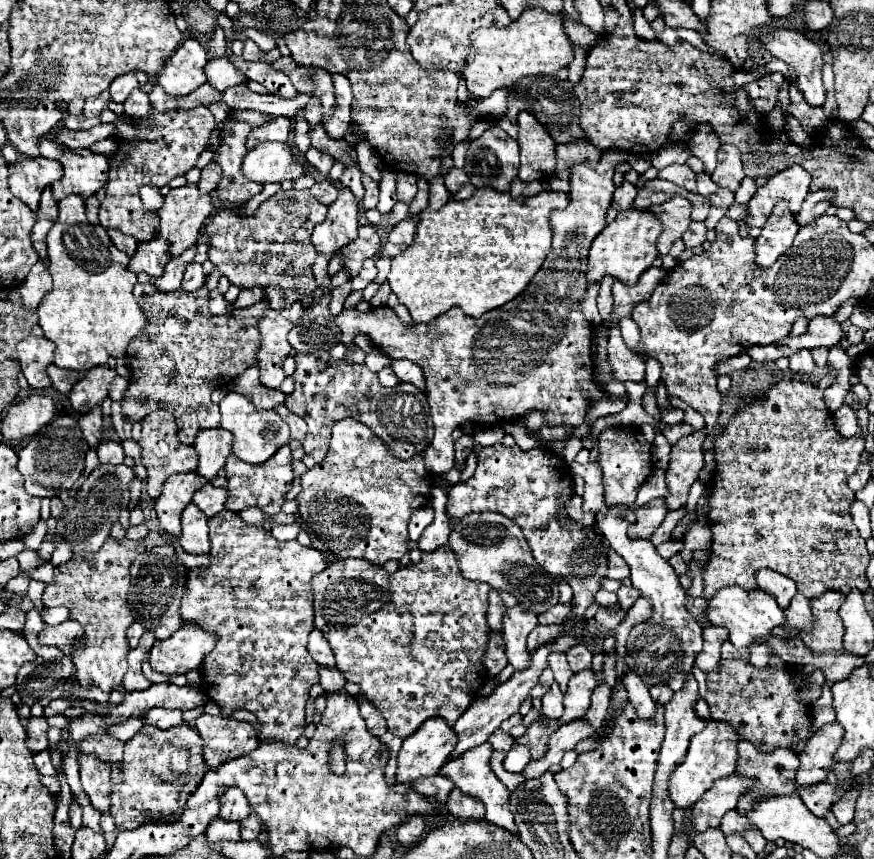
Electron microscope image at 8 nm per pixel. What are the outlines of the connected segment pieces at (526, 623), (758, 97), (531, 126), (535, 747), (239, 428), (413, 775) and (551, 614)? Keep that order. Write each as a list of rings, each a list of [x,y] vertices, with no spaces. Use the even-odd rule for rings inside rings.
[[[522,605],[506,609],[506,613],[504,613],[502,637],[506,641],[506,657],[518,671],[522,671],[530,665],[526,637],[536,625],[538,625],[536,613],[532,609],[524,609]]]
[[[772,73],[746,84],[744,88],[749,94],[752,107],[762,115],[770,113],[778,102],[778,92],[785,81],[783,74]]]
[[[522,111],[518,115],[518,143],[520,143],[520,171],[522,181],[548,181],[556,167],[556,143],[542,123]]]
[[[544,714],[541,715],[541,723],[538,722],[533,723],[528,727],[528,731],[520,737],[520,739],[516,739],[516,743],[524,743],[524,745],[528,745],[530,747],[530,751],[532,751],[532,759],[538,759],[538,757],[542,757],[544,755],[544,751],[546,751],[546,741],[548,741],[548,737],[550,737],[550,733],[560,725],[560,723],[550,723],[550,719],[548,719]]]
[[[228,393],[222,401],[220,401],[220,413],[222,413],[222,429],[228,429],[234,435],[234,443],[232,443],[232,453],[246,461],[246,463],[264,463],[266,459],[270,459],[282,445],[288,445],[290,441],[290,429],[288,425],[282,421],[280,415],[276,415],[274,411],[258,411],[244,395],[238,393]]]
[[[438,717],[426,719],[426,723],[422,723],[422,727],[418,727],[418,731],[414,731],[402,743],[402,749],[398,753],[396,781],[398,783],[412,783],[416,779],[436,775],[440,771],[440,767],[450,759],[450,751],[454,751],[454,743],[458,743],[458,735],[454,735],[452,727],[446,721],[442,721]]]
[[[560,603],[554,605],[550,611],[546,611],[546,617],[550,623],[554,623],[556,619],[562,623],[568,615],[570,615],[570,605],[560,605]]]

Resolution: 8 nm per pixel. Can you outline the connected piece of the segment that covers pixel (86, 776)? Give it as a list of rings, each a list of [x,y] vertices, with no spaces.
[[[78,753],[78,767],[80,767],[80,781],[90,797],[90,803],[101,813],[111,807],[110,791],[113,787],[110,781],[110,765],[102,763],[102,759],[94,759],[94,755]]]

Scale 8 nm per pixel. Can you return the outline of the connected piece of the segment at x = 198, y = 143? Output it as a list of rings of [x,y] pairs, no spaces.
[[[198,105],[190,111],[166,111],[158,113],[150,111],[146,119],[126,119],[120,117],[116,123],[116,143],[118,151],[110,159],[110,177],[106,197],[100,205],[98,219],[106,229],[118,229],[126,235],[136,237],[138,241],[150,241],[154,231],[158,229],[160,219],[156,213],[150,213],[142,207],[138,189],[146,183],[154,183],[158,187],[168,185],[176,175],[188,173],[198,155],[208,147],[210,131],[216,127],[214,115],[206,105]]]

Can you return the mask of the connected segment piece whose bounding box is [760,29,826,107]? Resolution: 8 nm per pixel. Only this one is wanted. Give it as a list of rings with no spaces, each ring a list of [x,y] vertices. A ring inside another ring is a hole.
[[[780,29],[760,35],[764,47],[780,61],[786,61],[796,69],[798,87],[812,107],[822,107],[826,101],[826,91],[822,85],[824,53],[822,49],[806,39],[802,33]]]

